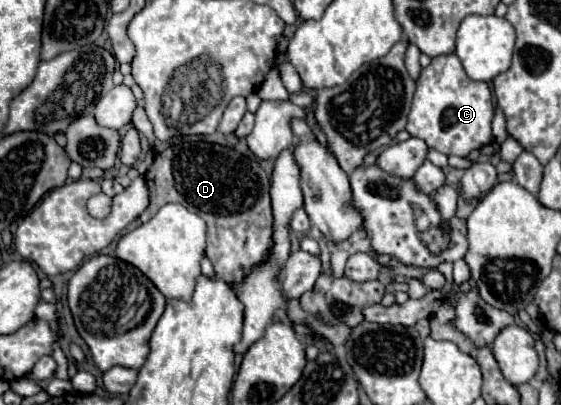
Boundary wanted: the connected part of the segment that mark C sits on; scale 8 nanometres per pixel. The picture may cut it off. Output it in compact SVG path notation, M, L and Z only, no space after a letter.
M453 53L433 57L431 63L421 69L407 123L407 133L411 137L423 139L431 149L437 149L445 155L465 157L469 151L481 149L493 141L491 119L493 95L489 85L469 79Z

